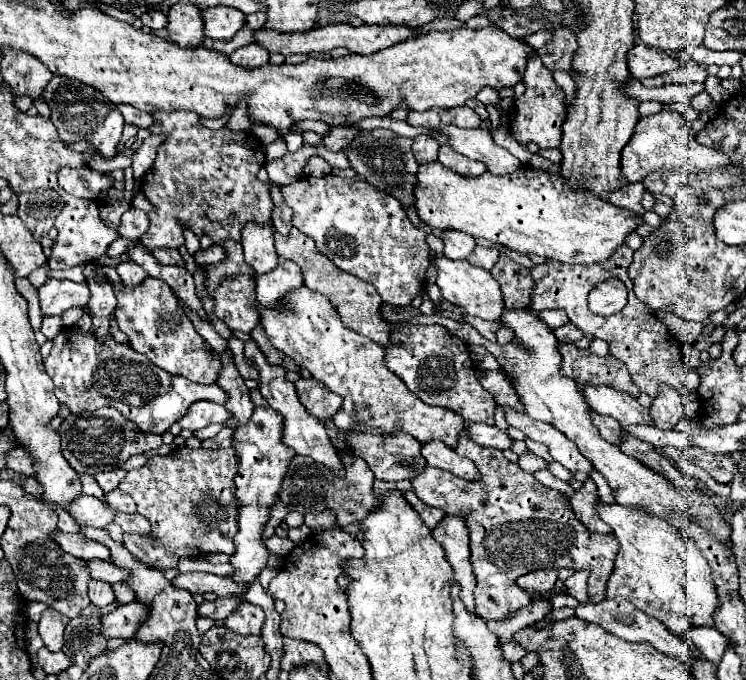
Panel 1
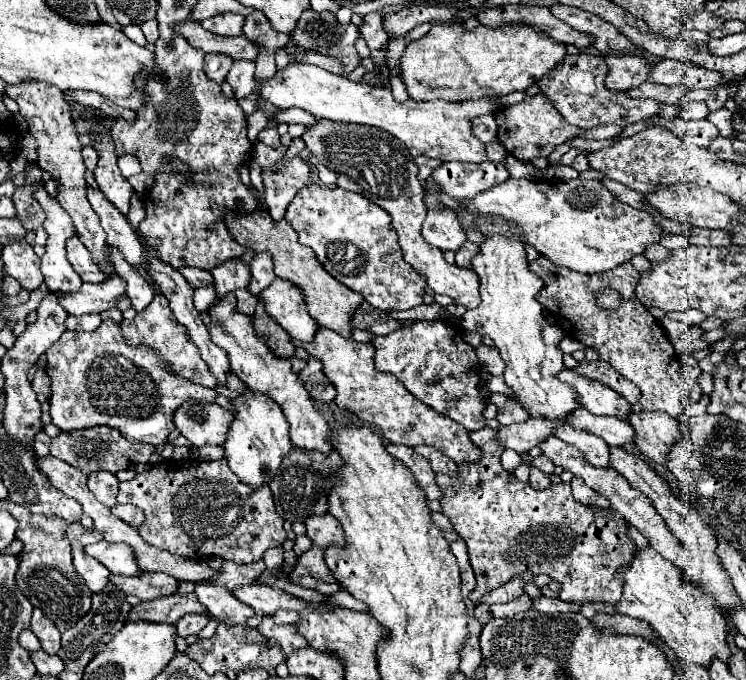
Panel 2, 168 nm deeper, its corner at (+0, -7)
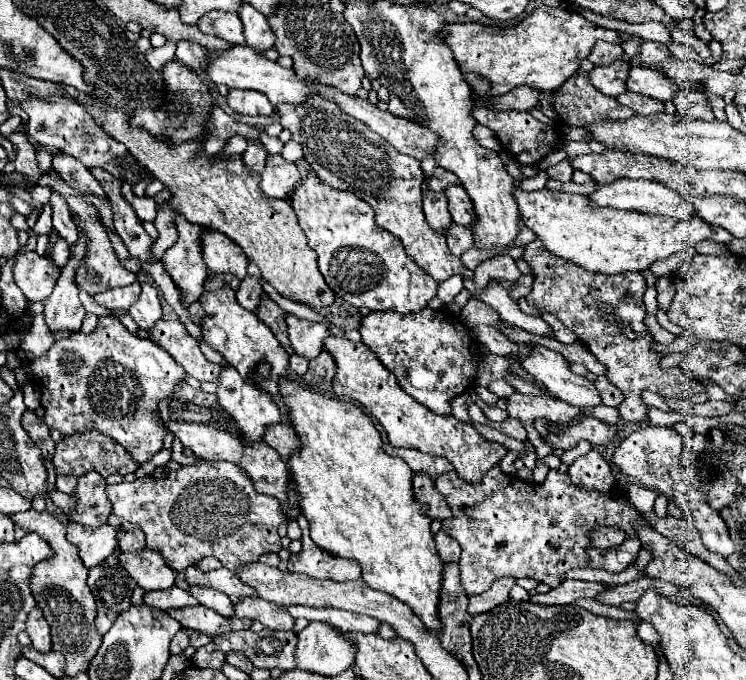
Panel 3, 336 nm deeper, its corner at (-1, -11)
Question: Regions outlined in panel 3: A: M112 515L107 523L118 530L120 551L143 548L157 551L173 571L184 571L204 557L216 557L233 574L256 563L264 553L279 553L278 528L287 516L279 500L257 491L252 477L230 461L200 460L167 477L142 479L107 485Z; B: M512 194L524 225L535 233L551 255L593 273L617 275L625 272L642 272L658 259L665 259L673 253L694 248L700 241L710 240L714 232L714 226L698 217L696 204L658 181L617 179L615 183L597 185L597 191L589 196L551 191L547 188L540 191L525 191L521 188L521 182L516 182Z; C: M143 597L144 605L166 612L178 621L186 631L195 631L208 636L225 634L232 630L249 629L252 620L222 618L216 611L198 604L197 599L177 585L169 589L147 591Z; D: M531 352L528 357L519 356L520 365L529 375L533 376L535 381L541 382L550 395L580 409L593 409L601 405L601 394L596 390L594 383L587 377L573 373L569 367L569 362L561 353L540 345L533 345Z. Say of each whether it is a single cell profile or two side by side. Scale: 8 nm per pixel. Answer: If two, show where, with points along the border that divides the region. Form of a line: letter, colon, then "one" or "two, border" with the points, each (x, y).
A: two, border (112, 515), (121, 516), (138, 526), (144, 535), (146, 547)
B: two, border (588, 196), (596, 206), (637, 210), (677, 221), (697, 216)
C: two, border (197, 604), (168, 608), (165, 611)
D: one

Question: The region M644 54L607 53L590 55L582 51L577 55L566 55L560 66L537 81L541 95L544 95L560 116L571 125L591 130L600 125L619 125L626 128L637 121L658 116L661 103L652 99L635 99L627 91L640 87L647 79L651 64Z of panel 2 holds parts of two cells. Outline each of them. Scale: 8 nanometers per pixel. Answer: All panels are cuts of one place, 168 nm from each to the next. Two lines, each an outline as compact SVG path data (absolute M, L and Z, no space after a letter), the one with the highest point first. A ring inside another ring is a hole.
M582 51L577 55L566 55L560 66L537 81L541 95L544 95L560 116L571 125L591 130L600 125L619 125L626 128L637 121L649 120L658 116L661 103L652 99L635 99L628 92L611 90L605 84L608 67L601 55L590 55Z
M607 53L603 59L608 67L605 84L614 91L631 91L647 79L651 64L644 54Z

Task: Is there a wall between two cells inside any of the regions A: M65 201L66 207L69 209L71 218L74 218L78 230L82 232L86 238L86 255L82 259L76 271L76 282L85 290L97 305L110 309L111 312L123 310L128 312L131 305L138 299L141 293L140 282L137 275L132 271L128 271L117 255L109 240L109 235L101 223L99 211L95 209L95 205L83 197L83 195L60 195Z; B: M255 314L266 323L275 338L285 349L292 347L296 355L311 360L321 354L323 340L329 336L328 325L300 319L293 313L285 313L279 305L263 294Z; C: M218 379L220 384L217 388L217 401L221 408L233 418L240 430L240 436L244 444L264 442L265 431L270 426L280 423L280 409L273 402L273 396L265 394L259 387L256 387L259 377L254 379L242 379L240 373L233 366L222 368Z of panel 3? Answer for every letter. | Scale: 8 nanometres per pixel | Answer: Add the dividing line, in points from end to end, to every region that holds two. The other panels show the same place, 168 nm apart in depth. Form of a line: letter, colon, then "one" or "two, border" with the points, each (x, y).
A: two, border (137, 281), (135, 280), (125, 286), (107, 288), (92, 296)
B: two, border (286, 313), (284, 320), (287, 327), (288, 341), (291, 346)
C: one

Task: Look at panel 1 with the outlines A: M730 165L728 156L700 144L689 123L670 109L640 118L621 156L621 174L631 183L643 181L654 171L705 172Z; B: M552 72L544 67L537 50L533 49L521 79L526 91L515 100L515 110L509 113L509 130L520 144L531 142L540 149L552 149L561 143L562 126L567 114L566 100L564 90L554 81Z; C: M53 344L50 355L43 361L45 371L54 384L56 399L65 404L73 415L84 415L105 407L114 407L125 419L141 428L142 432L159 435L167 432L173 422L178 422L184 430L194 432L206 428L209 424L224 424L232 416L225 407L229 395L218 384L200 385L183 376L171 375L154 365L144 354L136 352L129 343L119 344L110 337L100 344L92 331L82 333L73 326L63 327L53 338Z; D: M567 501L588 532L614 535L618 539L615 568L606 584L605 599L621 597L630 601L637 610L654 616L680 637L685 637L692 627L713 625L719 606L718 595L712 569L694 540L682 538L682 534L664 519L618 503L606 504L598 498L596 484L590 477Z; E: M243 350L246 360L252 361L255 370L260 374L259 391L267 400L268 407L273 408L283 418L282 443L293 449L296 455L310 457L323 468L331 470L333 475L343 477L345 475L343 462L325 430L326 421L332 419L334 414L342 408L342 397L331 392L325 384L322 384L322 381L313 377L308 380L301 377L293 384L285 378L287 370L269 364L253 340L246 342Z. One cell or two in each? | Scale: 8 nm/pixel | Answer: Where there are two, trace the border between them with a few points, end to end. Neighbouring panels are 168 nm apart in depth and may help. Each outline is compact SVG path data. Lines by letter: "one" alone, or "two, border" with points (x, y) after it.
A: one
B: one
C: two, border (224, 405), (199, 399), (185, 411), (185, 414), (178, 422)
D: two, border (598, 498), (594, 505), (595, 512), (612, 530), (613, 534)
E: two, border (294, 384), (295, 392), (301, 405), (324, 424)

